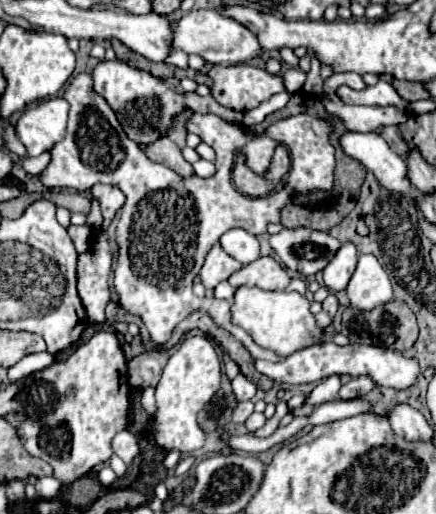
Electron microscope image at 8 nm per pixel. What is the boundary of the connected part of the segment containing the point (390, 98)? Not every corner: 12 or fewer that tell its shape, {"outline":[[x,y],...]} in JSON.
{"outline":[[385,81],[355,91],[343,85],[337,95],[351,105],[395,105],[405,101]]}

